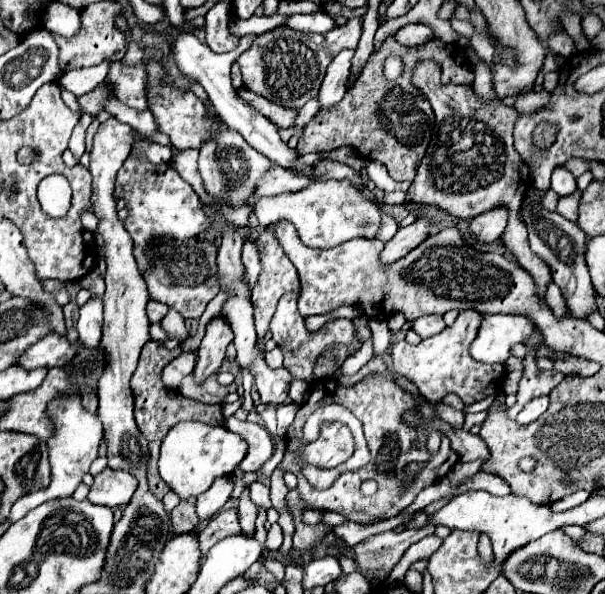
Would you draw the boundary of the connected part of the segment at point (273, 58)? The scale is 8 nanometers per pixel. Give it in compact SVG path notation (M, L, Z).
M349 19L347 25L333 29L329 33L299 33L295 29L287 27L275 27L273 31L267 31L265 35L255 37L251 47L241 53L237 59L241 73L243 73L243 85L263 97L267 97L273 103L279 103L283 107L301 109L307 101L315 99L323 81L323 73L327 65L331 63L331 57L339 53L339 49L353 49L357 47L357 41L361 37L361 19Z

